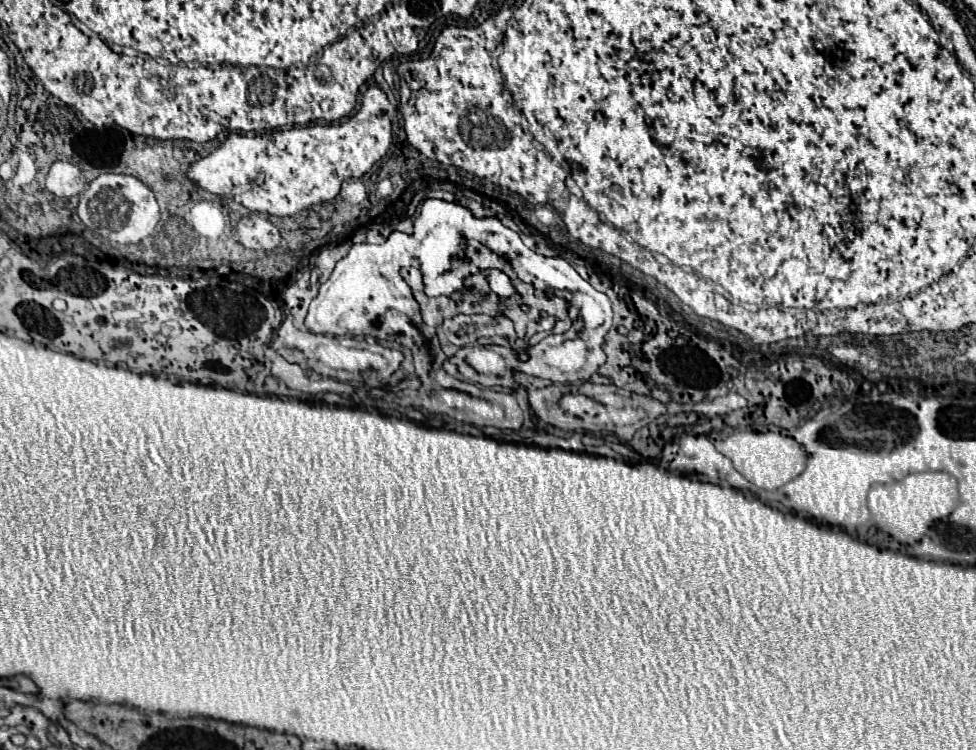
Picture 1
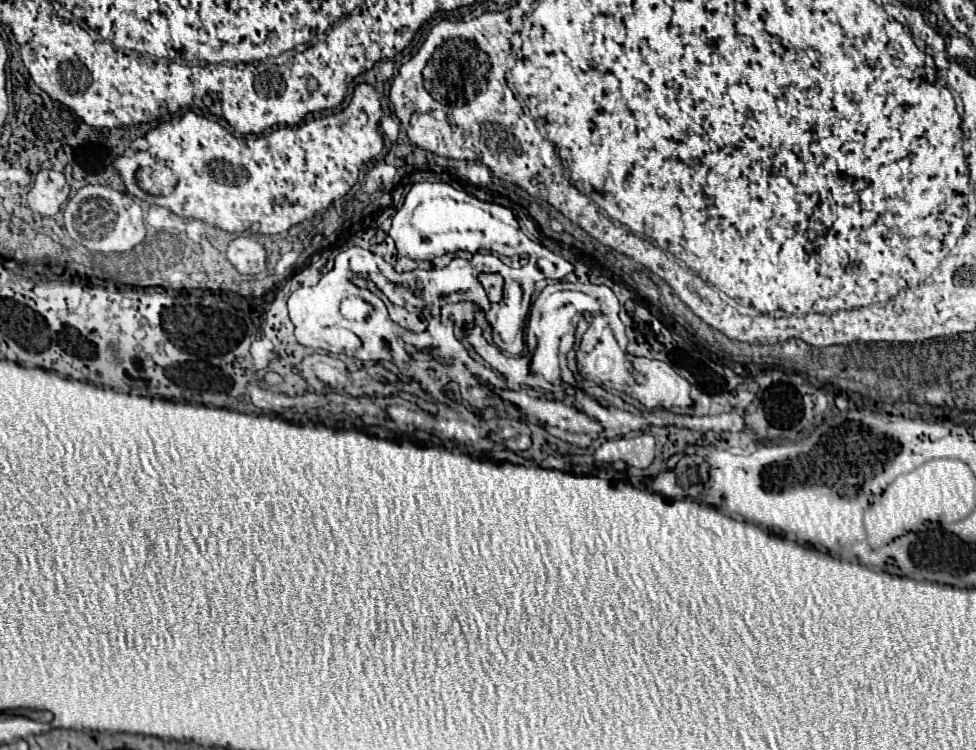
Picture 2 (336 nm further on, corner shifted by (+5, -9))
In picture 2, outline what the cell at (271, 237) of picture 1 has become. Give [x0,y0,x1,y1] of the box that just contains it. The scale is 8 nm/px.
[226,236,266,276]

